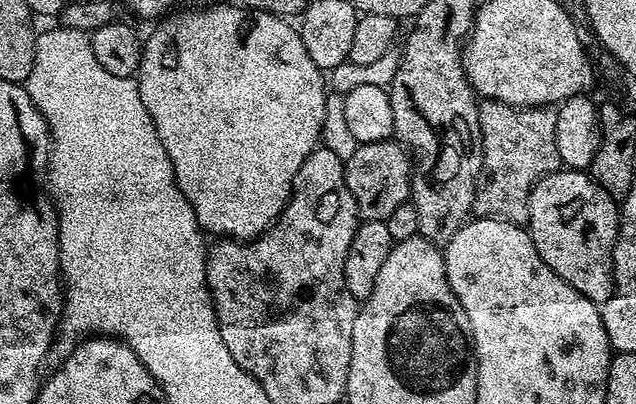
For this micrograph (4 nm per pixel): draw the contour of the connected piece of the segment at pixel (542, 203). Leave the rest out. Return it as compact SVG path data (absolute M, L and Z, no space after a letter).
M563 168L534 184L528 207L528 232L540 259L564 283L601 307L614 295L614 245L618 242L620 205L594 182L589 172Z

